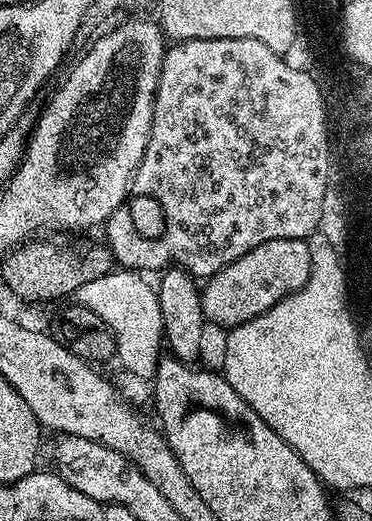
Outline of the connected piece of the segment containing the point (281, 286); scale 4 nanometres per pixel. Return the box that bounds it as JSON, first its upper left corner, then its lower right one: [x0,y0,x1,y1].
[201,238,312,330]

